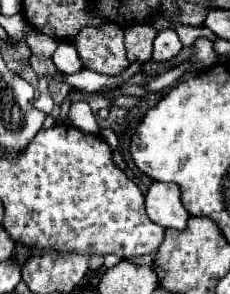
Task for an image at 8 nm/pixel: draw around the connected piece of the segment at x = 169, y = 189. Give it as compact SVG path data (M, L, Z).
M153 183L147 191L147 215L161 227L185 229L189 211L181 201L181 191L175 183Z

